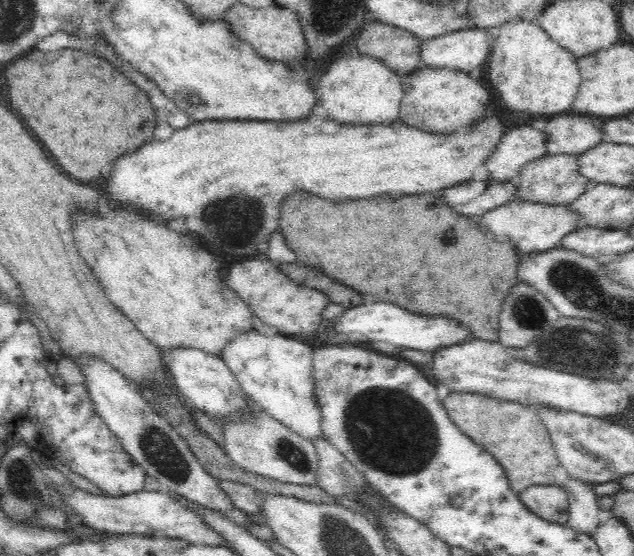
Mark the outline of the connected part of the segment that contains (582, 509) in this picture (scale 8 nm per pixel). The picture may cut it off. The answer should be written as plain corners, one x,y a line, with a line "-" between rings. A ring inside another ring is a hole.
568,478
563,489
568,493
569,518
566,527
593,536
600,525
594,484

